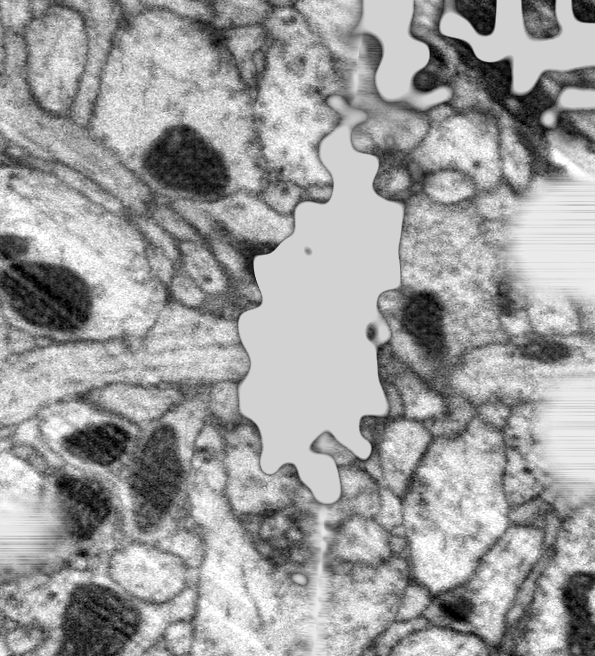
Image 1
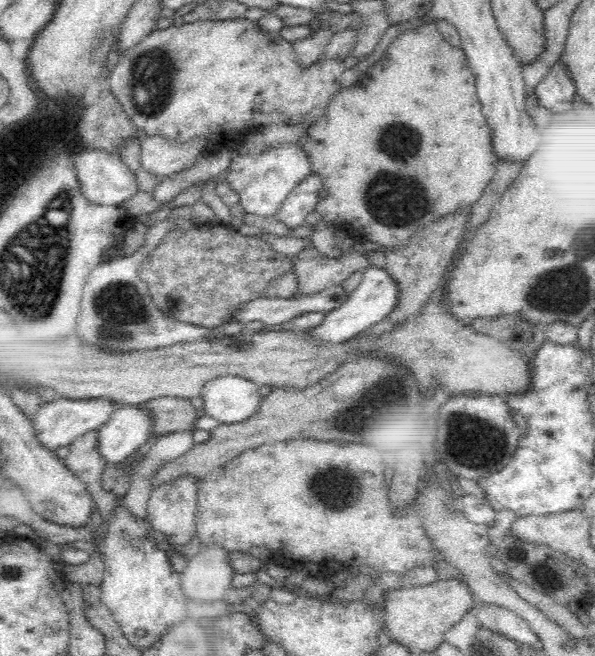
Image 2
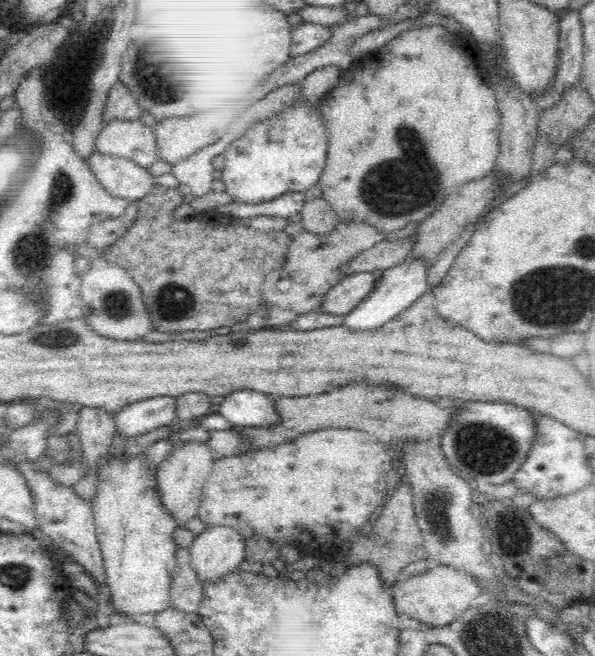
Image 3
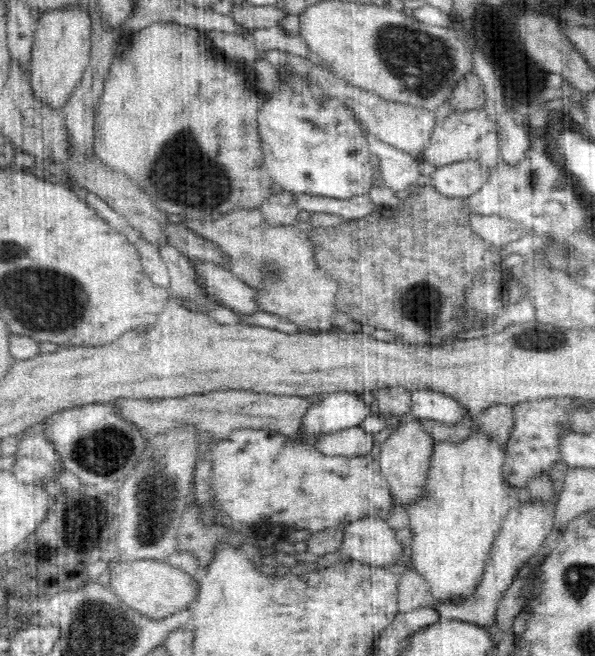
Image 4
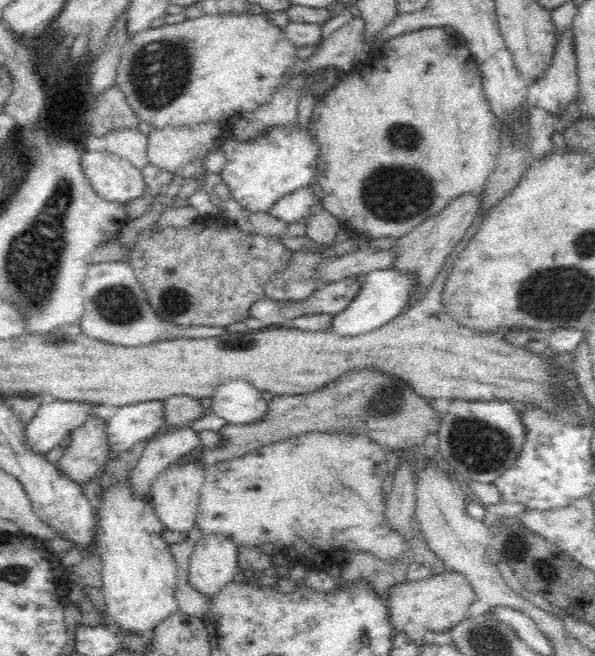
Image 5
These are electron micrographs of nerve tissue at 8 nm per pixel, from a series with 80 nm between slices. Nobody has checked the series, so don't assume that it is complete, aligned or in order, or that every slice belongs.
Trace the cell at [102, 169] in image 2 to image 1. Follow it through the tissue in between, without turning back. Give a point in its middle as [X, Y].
[451, 187]

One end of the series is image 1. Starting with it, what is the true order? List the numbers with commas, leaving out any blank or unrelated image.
1, 4, 3, 5, 2

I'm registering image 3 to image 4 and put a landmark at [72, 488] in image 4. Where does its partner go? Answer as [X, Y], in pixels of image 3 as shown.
[522, 488]

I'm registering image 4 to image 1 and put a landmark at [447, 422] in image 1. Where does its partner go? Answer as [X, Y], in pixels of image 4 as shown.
[448, 414]

